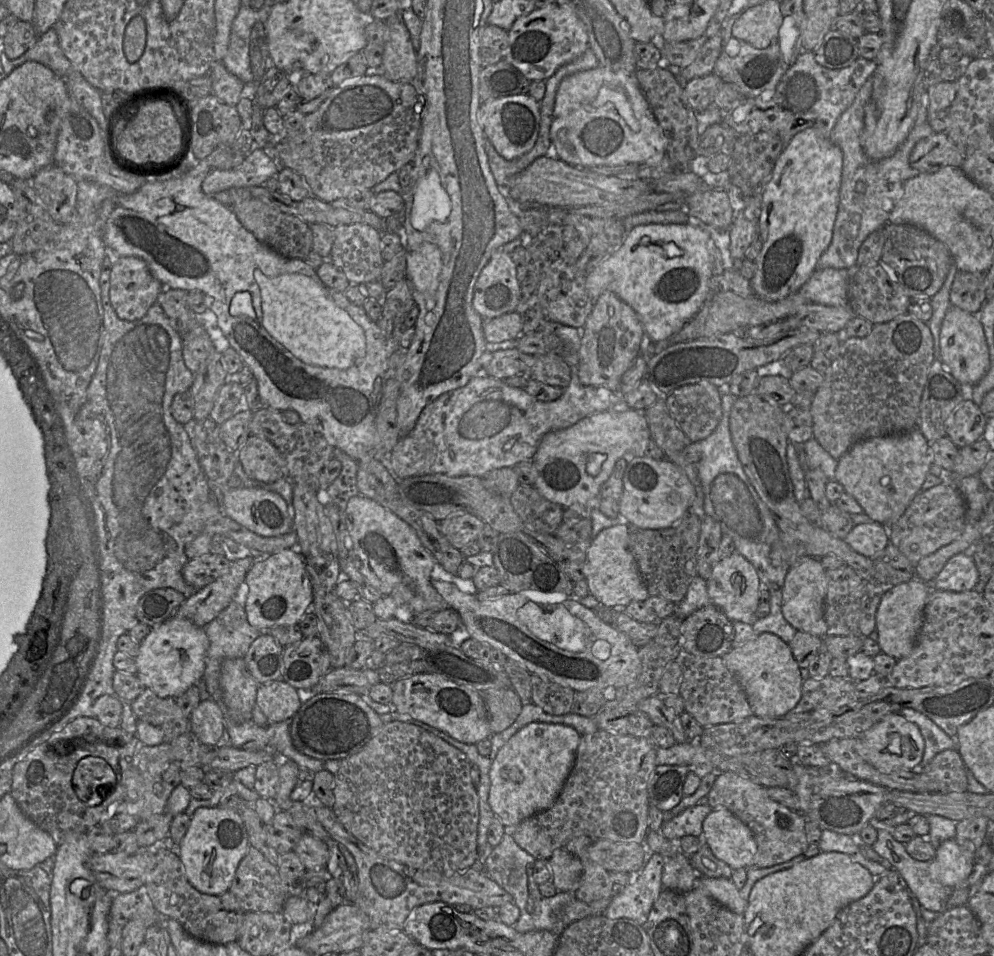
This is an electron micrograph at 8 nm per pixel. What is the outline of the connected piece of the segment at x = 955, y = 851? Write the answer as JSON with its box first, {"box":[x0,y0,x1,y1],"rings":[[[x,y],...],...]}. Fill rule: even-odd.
{"box":[930,840,977,888],"rings":[[[967,840],[943,841],[930,864],[930,873],[942,885],[957,888],[966,884],[974,869],[977,848]]]}

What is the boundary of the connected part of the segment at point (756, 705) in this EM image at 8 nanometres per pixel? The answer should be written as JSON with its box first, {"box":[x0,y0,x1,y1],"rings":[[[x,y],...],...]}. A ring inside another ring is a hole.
{"box":[722,632,803,718],"rings":[[[763,632],[756,638],[731,649],[722,656],[728,670],[739,681],[755,716],[781,718],[799,702],[803,678],[789,645],[773,633]]]}

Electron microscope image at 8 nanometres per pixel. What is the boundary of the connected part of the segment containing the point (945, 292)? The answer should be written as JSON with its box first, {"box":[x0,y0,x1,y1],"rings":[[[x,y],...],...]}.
{"box":[927,265,958,360],"rings":[[[953,265],[950,267],[950,270],[947,274],[947,277],[940,288],[940,290],[931,297],[932,304],[932,316],[927,325],[930,328],[930,331],[933,335],[934,346],[933,354],[934,360],[941,360],[940,356],[940,330],[943,318],[949,308],[950,304],[950,291],[952,283],[954,281],[955,275],[958,272],[957,267]]]}

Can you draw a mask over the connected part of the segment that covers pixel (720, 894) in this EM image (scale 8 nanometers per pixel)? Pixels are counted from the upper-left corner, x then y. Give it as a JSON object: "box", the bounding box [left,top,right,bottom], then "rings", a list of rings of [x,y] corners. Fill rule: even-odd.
{"box":[696,876,748,915],"rings":[[[700,876],[696,887],[732,912],[744,915],[748,902],[740,896],[739,890],[730,879]]]}

